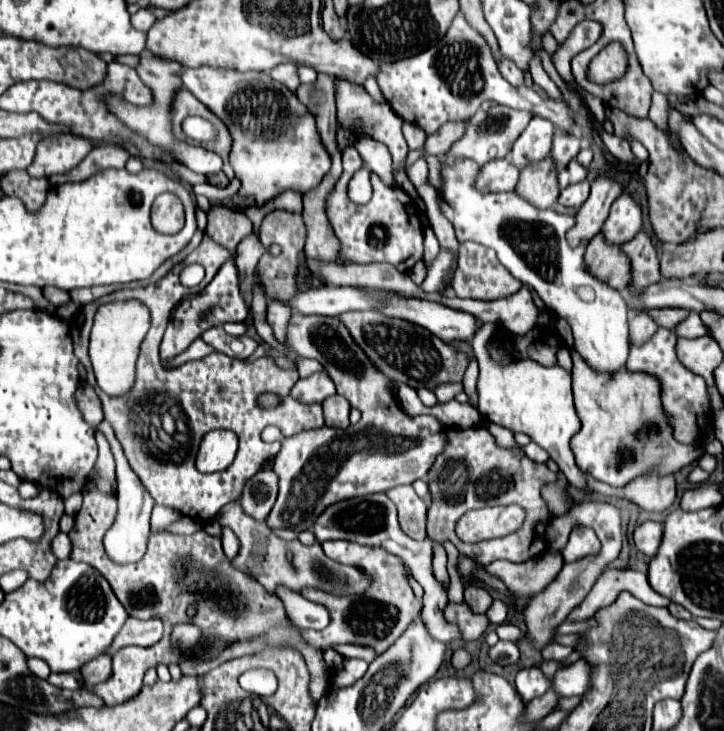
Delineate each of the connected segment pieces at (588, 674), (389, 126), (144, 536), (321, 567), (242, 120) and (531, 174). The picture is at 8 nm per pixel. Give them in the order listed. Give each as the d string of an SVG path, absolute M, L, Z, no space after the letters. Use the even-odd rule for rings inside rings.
M578 659L576 663L572 663L570 667L556 673L554 677L554 689L562 695L562 697L570 697L570 695L584 695L586 689L590 687L590 679L592 679L592 665L586 659Z
M338 81L336 87L336 105L338 105L338 121L344 129L348 129L354 137L370 137L376 139L380 143L384 143L392 155L392 173L394 173L394 181L398 187L402 187L406 193L410 193L412 199L418 199L418 193L414 189L414 185L410 183L406 171L402 169L402 165L406 165L406 155L408 155L408 145L406 139L402 135L402 119L394 115L394 111L388 105L378 105L374 103L368 93L354 83L348 81Z
M102 421L98 425L98 429L110 441L110 447L112 447L112 453L114 453L114 459L116 459L116 481L118 481L118 491L116 491L118 493L118 517L116 517L114 525L110 527L110 531L104 537L104 547L106 547L108 557L114 563L122 563L122 565L138 563L144 557L144 551L146 551L146 541L148 541L148 535L150 535L150 513L154 509L154 499L150 497L150 493L146 493L146 487L138 479L138 475L130 469L130 463L128 463L128 459L122 451L120 441L116 439L116 435L112 431L112 425L108 421Z
M232 501L230 505L226 505L226 509L222 509L222 513L218 513L218 523L222 527L230 527L236 537L240 539L240 553L233 560L234 567L238 571L242 571L248 577L254 577L260 585L264 585L264 589L268 593L274 593L274 589L278 585L290 587L290 589L302 589L302 587L316 587L334 595L350 595L350 593L362 593L362 589L370 587L368 577L364 575L364 571L354 569L354 567L346 567L342 563L330 561L320 543L314 543L310 547L302 545L300 541L282 541L278 539L264 521L254 521L248 513L242 513L242 507L238 505L238 501ZM292 549L294 561L290 561L286 557L286 551Z
M198 67L186 69L180 77L184 89L216 113L234 137L240 137L232 137L230 163L242 181L242 197L252 197L254 203L262 205L284 189L306 193L328 173L330 157L318 137L314 117L292 91L274 81L268 73Z
M546 157L542 161L522 169L516 191L526 201L532 201L532 205L536 205L536 207L542 207L542 209L552 207L560 193L558 171L556 171L554 159Z

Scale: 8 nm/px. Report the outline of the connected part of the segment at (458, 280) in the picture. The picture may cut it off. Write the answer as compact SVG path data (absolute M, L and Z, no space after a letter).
M462 243L460 245L460 259L458 259L458 269L452 277L452 289L458 297L470 297L470 299L482 299L482 301L492 301L500 299L506 295L516 293L522 287L518 279L514 279L504 265L498 263L494 257L494 251L488 247L482 247L478 243Z

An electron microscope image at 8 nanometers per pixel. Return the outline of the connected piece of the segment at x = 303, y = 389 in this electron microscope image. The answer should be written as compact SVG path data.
M318 371L306 379L300 379L292 387L292 395L302 403L322 403L326 397L336 395L336 387L334 381L328 377L328 373Z

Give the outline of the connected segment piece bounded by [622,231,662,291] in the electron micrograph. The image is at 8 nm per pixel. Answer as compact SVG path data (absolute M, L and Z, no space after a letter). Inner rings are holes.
M646 231L636 233L636 237L624 243L624 253L632 259L632 285L630 289L644 289L646 285L656 283L662 273L658 269L658 253L652 237Z

